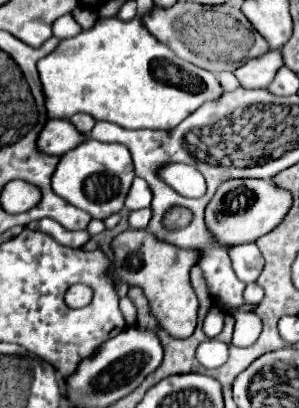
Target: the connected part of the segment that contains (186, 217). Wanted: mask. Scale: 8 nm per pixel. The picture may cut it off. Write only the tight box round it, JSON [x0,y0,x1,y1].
[164,208,192,228]

